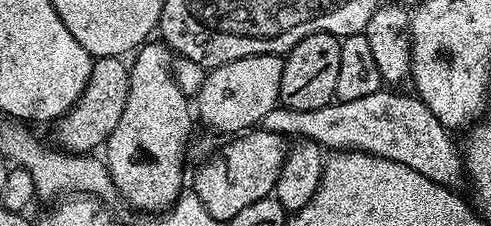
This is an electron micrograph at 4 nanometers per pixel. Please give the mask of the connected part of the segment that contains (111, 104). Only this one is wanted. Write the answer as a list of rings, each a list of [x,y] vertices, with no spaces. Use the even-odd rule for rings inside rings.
[[[97,56],[92,61],[92,73],[88,85],[82,90],[78,102],[59,120],[55,121],[56,140],[68,153],[92,154],[108,143],[130,92],[129,65],[118,56]]]

